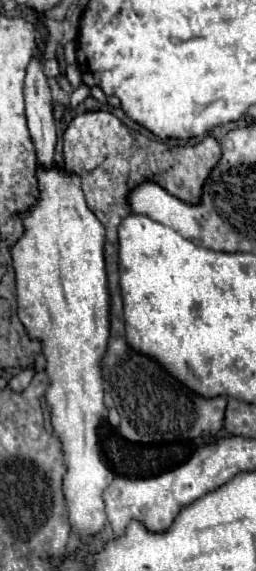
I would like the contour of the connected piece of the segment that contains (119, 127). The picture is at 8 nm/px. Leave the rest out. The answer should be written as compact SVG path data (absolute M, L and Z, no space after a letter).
M85 111L75 115L63 135L63 151L65 151L65 169L75 171L81 175L83 193L89 203L89 209L97 215L97 219L107 229L105 241L105 263L107 263L107 277L109 287L119 289L119 271L117 271L117 227L121 219L125 219L131 209L127 207L127 193L131 187L143 181L157 181L163 185L171 195L187 201L199 203L201 187L211 173L211 169L221 159L219 141L207 135L195 145L187 147L171 147L163 141L151 141L145 135L139 135L139 147L129 133L129 129L121 123L115 113L109 111Z

